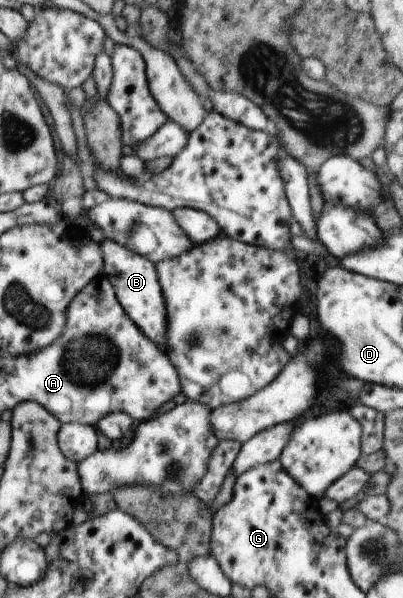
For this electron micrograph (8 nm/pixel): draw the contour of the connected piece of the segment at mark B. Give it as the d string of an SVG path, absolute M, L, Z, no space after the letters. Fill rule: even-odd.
M107 238L100 244L100 247L104 262L102 273L113 283L117 301L145 337L163 350L164 345L167 345L167 341L169 341L167 339L169 319L167 318L163 289L159 284L159 277L157 277L156 264Z

